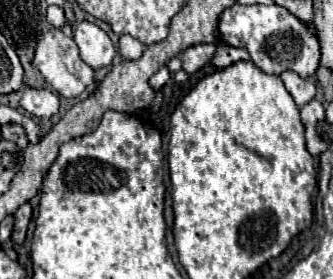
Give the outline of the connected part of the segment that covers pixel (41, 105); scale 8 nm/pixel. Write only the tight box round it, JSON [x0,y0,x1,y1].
[20,88,58,118]

